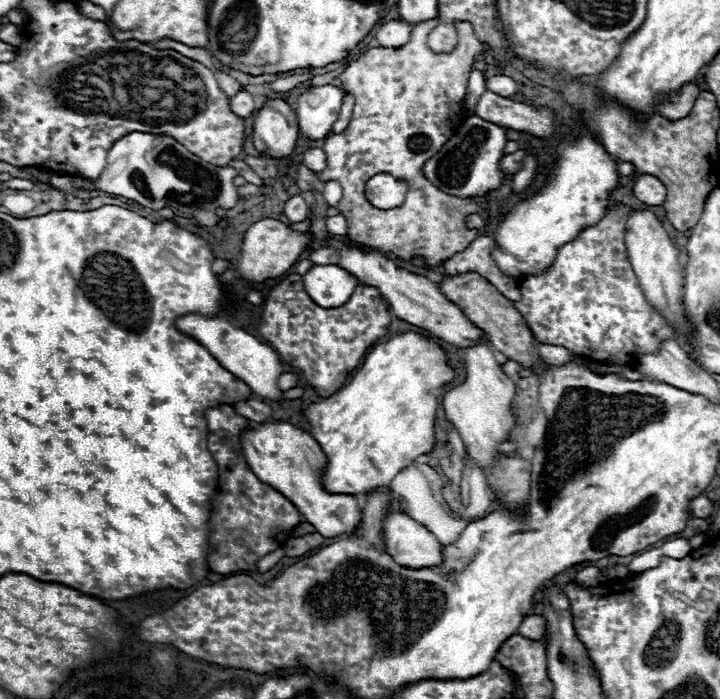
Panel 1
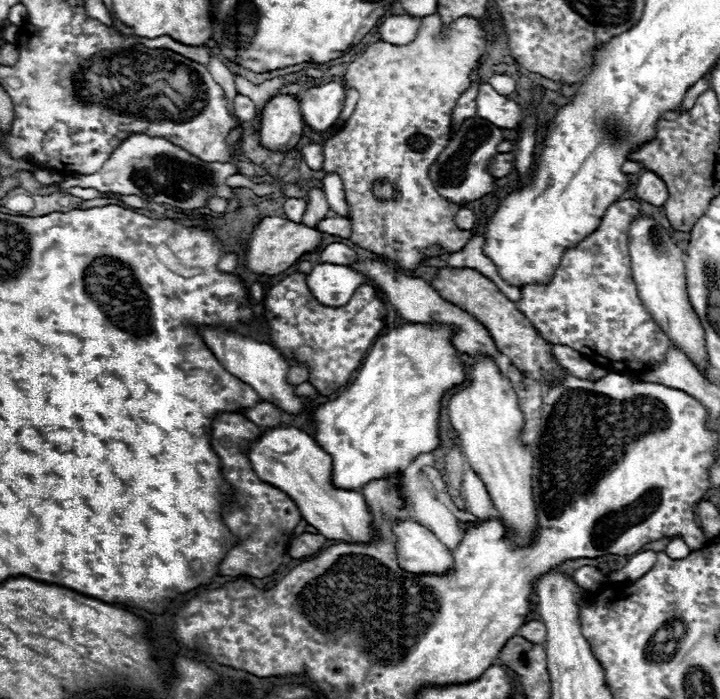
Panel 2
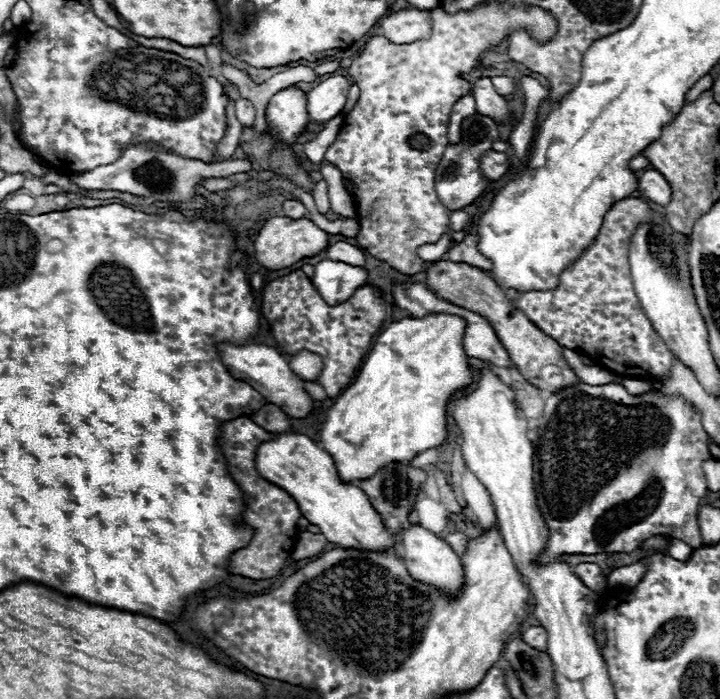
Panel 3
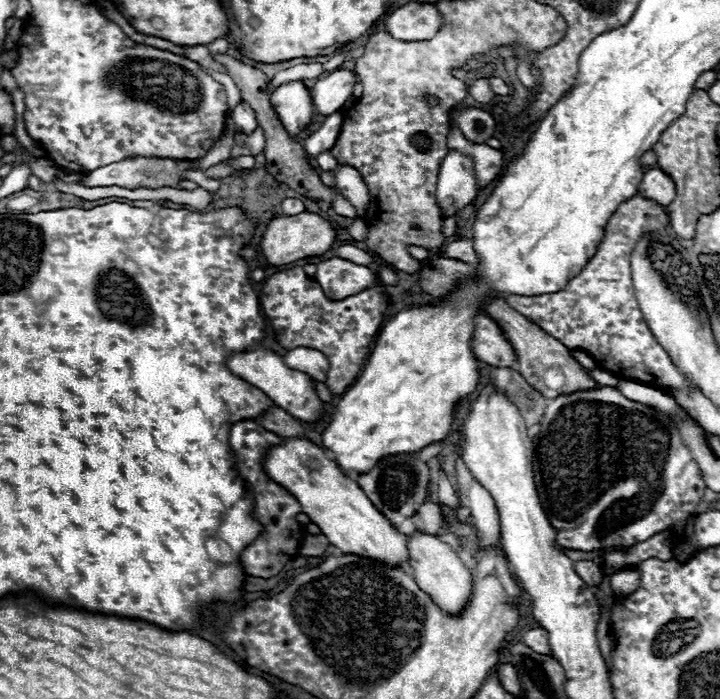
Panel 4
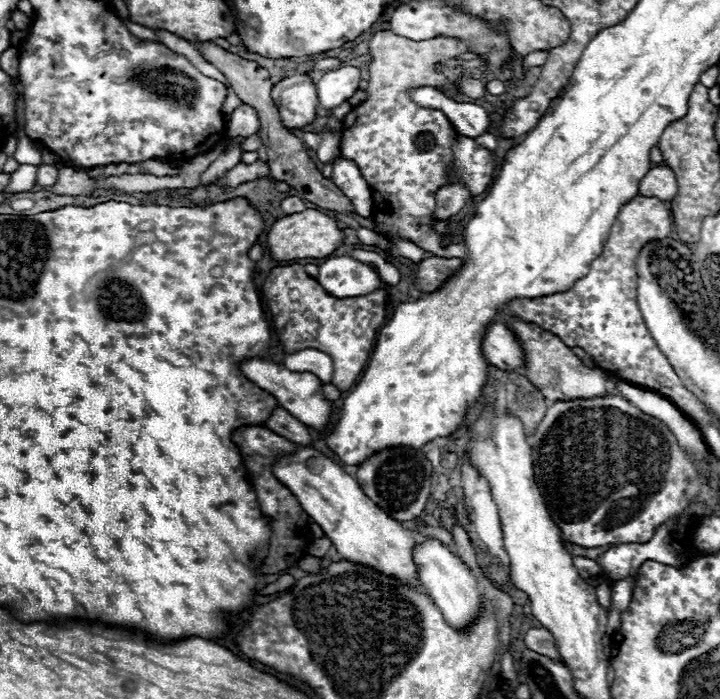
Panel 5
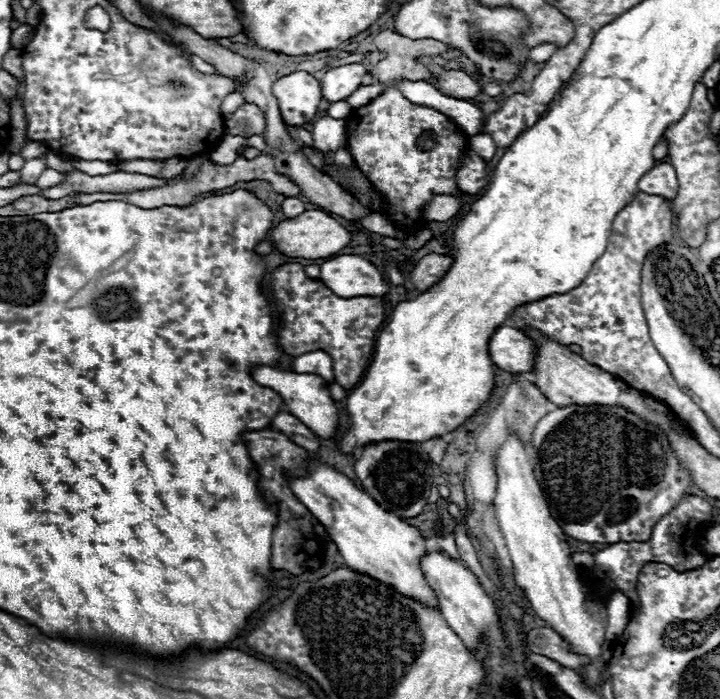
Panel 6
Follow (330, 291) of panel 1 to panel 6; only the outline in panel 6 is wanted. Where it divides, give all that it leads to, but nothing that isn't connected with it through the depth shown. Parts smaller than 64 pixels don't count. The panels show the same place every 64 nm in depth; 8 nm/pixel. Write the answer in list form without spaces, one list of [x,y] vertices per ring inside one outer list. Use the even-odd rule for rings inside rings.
[[[342,254],[320,266],[320,280],[336,292],[336,296],[386,296],[388,280],[368,258],[358,254]]]

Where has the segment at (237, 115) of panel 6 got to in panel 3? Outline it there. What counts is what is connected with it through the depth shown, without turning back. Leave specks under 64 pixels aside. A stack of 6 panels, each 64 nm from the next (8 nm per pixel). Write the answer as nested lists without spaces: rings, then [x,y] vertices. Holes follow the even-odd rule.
[[[240,98],[234,108],[236,108],[236,118],[238,118],[238,122],[240,122],[244,128],[246,128],[246,126],[254,126],[256,110],[254,110],[254,106],[252,106],[250,100]]]

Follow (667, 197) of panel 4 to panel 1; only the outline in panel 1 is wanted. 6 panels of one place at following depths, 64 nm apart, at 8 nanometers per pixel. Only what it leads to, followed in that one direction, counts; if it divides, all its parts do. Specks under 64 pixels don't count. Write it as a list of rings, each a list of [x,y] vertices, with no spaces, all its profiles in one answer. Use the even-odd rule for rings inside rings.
[[[642,174],[634,184],[634,196],[644,204],[662,206],[666,200],[666,188],[656,176]]]

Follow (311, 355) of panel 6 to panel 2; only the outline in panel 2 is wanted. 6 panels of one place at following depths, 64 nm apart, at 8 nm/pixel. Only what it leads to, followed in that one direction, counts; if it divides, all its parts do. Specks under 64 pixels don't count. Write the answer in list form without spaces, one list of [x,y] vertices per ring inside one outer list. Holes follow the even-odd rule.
[[[292,364],[292,370],[288,372],[290,384],[302,384],[302,382],[308,382],[308,378],[310,378],[310,372],[306,364]]]

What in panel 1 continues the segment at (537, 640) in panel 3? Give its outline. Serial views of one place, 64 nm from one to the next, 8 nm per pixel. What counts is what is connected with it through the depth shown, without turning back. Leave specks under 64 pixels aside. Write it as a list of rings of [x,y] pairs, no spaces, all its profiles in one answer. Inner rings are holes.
[[[526,616],[518,628],[520,636],[528,636],[528,640],[542,640],[546,632],[546,620],[542,616]]]

